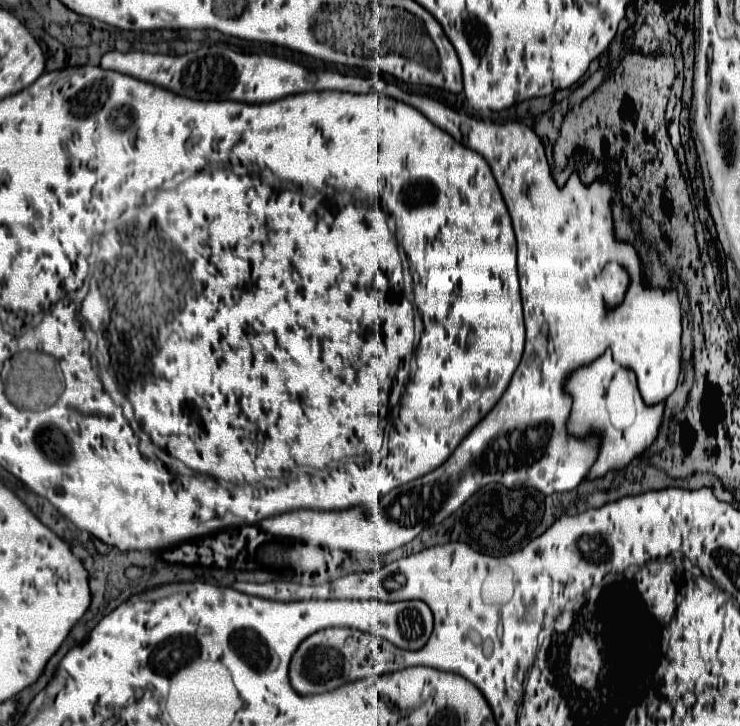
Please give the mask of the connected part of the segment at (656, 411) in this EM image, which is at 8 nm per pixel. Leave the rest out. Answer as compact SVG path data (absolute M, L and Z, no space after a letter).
M609 349L597 361L575 369L565 381L565 391L573 397L569 433L573 433L573 437L585 437L585 433L597 433L597 437L601 437L601 453L597 465L589 471L587 481L595 481L607 471L621 470L635 457L643 455L657 437L663 419L665 402L654 406L645 405L637 387L635 373L631 369L619 367L611 356Z

